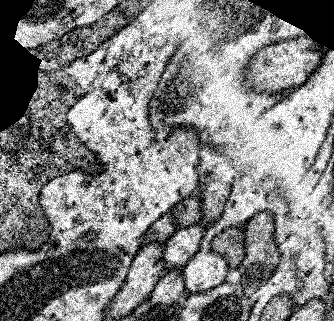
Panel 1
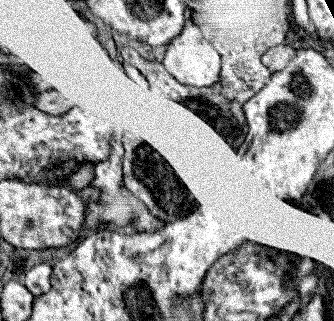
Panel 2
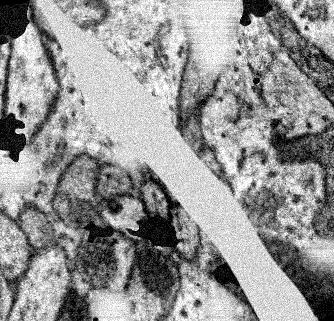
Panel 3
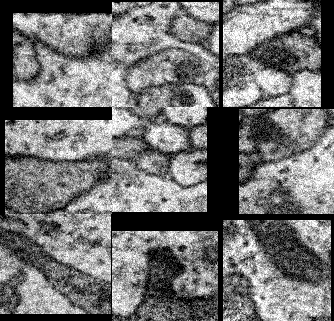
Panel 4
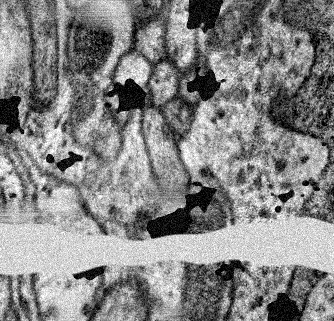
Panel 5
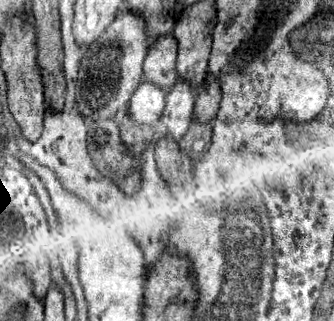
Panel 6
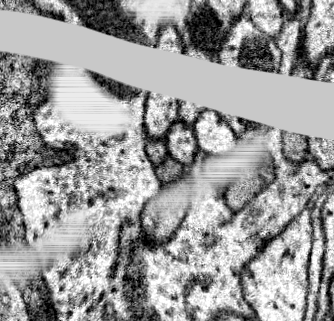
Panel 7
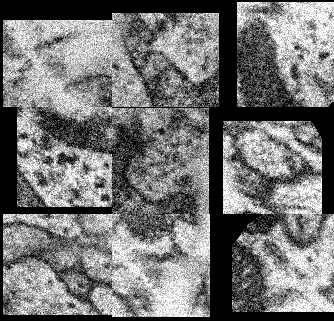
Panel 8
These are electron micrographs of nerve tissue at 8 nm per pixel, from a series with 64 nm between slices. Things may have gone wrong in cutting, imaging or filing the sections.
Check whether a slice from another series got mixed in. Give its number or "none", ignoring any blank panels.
2

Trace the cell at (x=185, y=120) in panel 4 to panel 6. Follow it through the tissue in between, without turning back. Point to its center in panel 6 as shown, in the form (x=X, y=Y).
(x=147, y=106)

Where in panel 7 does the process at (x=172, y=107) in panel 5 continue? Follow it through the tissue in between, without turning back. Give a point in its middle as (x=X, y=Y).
(x=171, y=170)

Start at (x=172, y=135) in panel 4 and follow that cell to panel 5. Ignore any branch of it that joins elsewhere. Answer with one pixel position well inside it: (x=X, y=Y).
(x=163, y=87)

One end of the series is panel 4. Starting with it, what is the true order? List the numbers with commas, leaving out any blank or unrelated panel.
4, 3, 8, 7, 1, 5, 6

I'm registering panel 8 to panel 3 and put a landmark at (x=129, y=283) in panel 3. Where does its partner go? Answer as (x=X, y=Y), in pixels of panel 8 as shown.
(x=153, y=252)

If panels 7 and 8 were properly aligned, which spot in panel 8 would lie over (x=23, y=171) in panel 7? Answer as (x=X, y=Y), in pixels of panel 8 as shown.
(x=207, y=86)

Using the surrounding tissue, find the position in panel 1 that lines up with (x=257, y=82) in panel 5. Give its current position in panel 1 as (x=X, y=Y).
(x=96, y=203)

